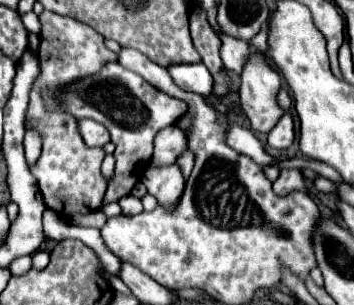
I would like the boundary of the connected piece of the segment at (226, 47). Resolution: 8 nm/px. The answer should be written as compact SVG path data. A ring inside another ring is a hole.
M219 35L221 41L223 41L223 47L221 47L221 59L225 63L225 67L229 71L235 71L237 75L241 75L241 67L245 67L245 59L249 59L251 51L249 51L249 45L245 41L239 41L239 39L233 39L229 35Z

